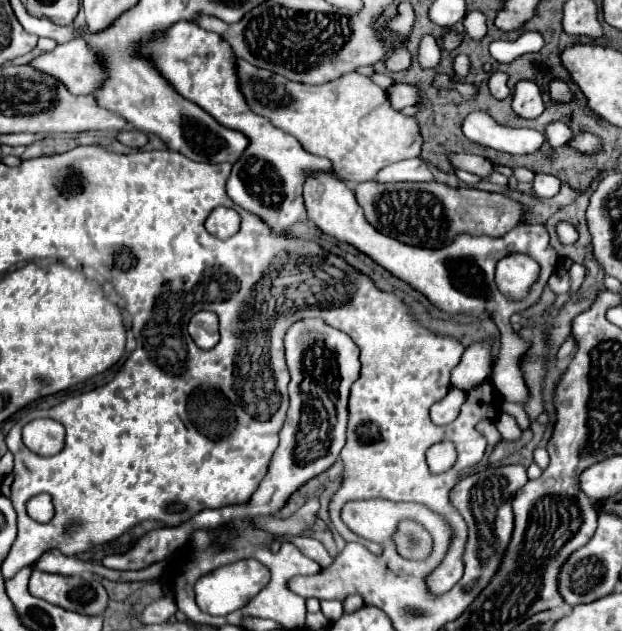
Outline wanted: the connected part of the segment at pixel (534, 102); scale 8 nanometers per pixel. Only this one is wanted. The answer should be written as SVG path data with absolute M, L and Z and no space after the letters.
M519 81L513 93L513 111L523 119L535 119L543 113L541 91L533 81Z

